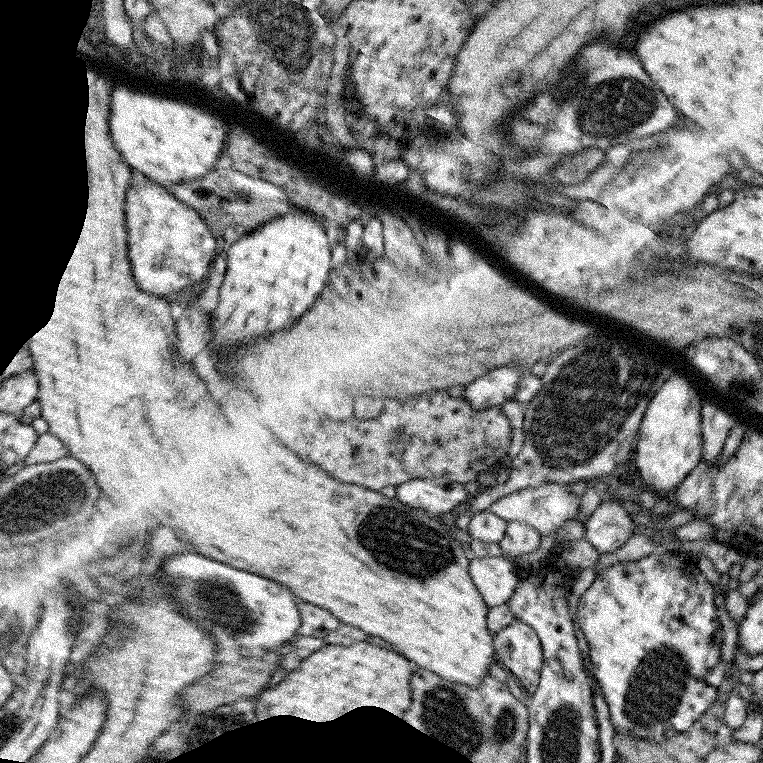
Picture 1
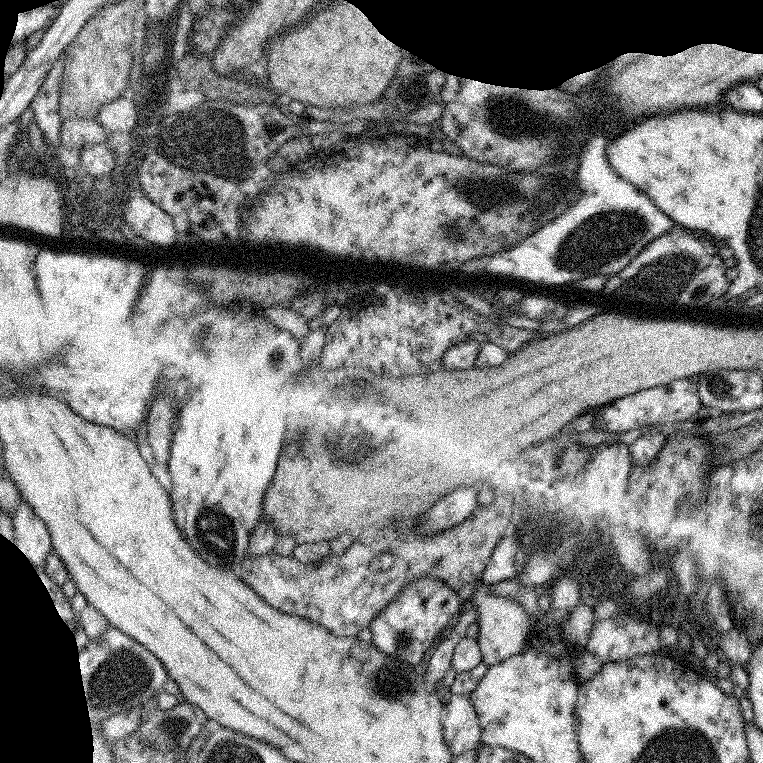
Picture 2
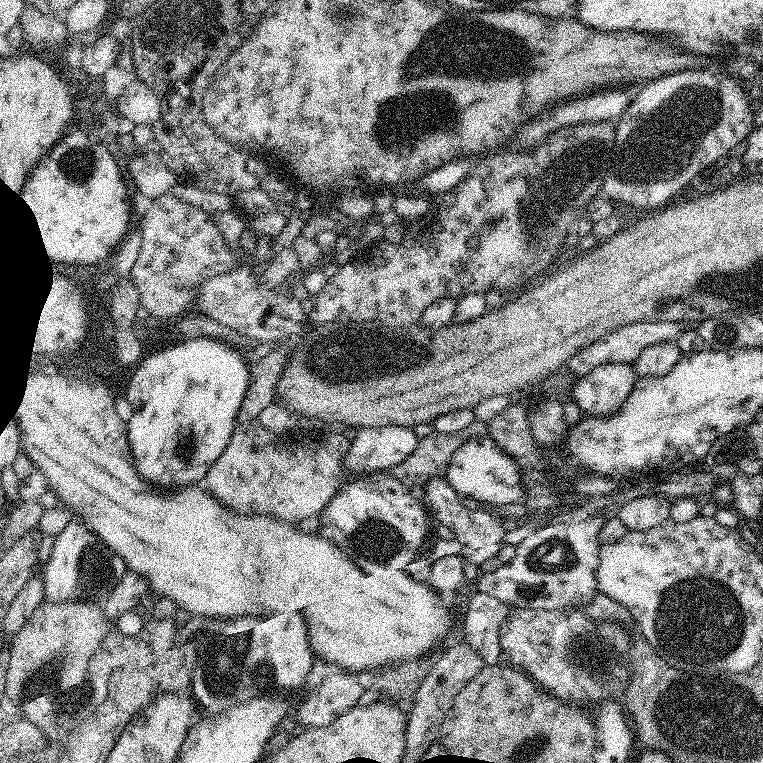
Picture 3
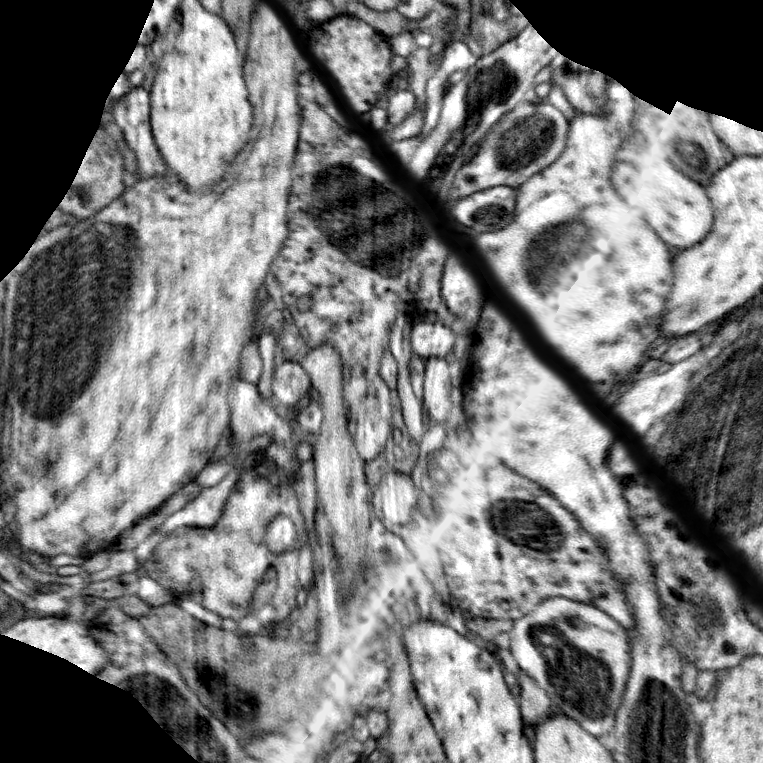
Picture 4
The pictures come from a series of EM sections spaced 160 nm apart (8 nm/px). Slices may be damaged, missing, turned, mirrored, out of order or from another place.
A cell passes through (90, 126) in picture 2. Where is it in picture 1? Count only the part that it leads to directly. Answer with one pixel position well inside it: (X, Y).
(184, 15)

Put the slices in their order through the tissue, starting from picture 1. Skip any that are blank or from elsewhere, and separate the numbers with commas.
1, 2, 3, 4

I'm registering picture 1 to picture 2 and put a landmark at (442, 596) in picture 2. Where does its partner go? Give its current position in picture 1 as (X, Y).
(459, 473)

